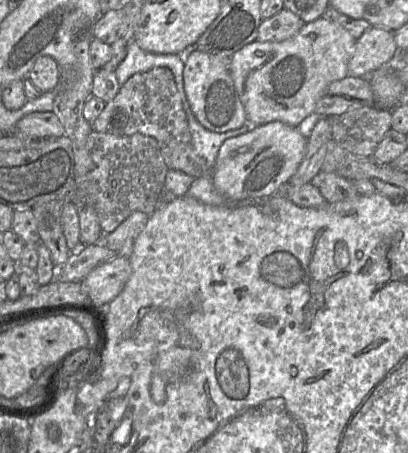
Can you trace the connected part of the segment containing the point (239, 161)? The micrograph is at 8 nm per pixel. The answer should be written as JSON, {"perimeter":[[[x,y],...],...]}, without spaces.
{"perimeter":[[[281,121],[258,125],[249,132],[226,139],[213,168],[213,185],[218,193],[235,200],[267,198],[281,190],[305,156],[307,138],[298,127]]]}

